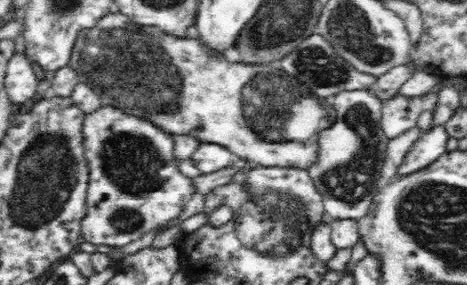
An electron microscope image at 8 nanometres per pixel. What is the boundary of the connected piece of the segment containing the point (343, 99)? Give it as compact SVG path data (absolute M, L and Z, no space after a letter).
M344 90L336 93L332 105L336 121L318 134L316 156L305 171L320 193L328 219L358 221L371 210L376 195L394 181L384 170L389 137L381 126L383 101L369 90Z

